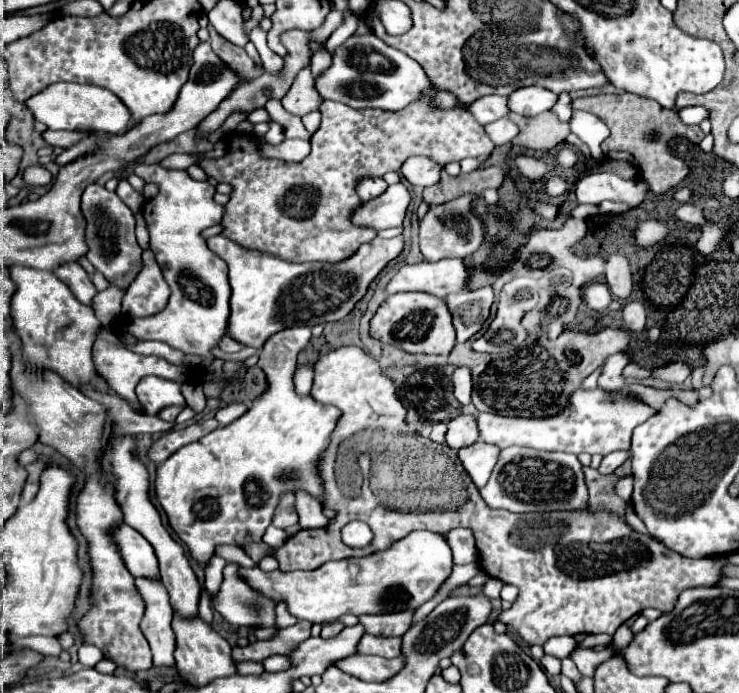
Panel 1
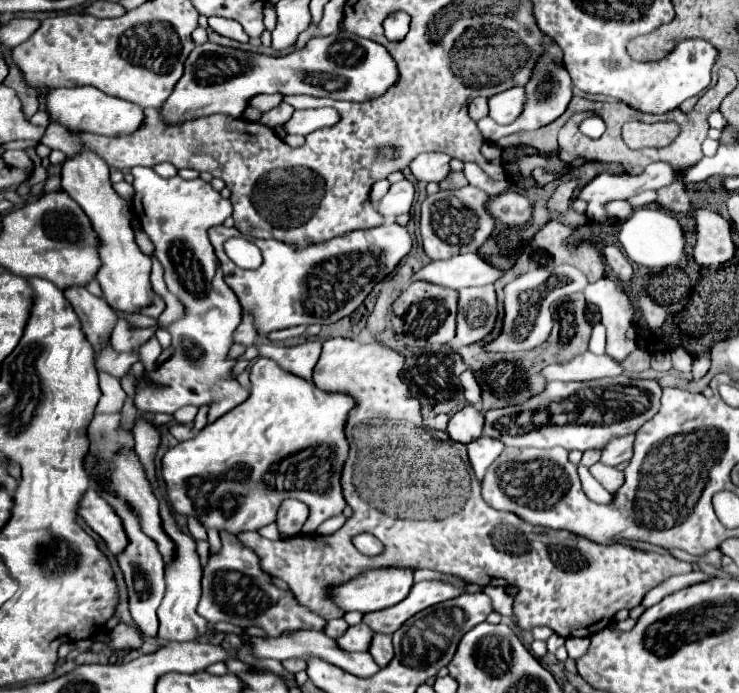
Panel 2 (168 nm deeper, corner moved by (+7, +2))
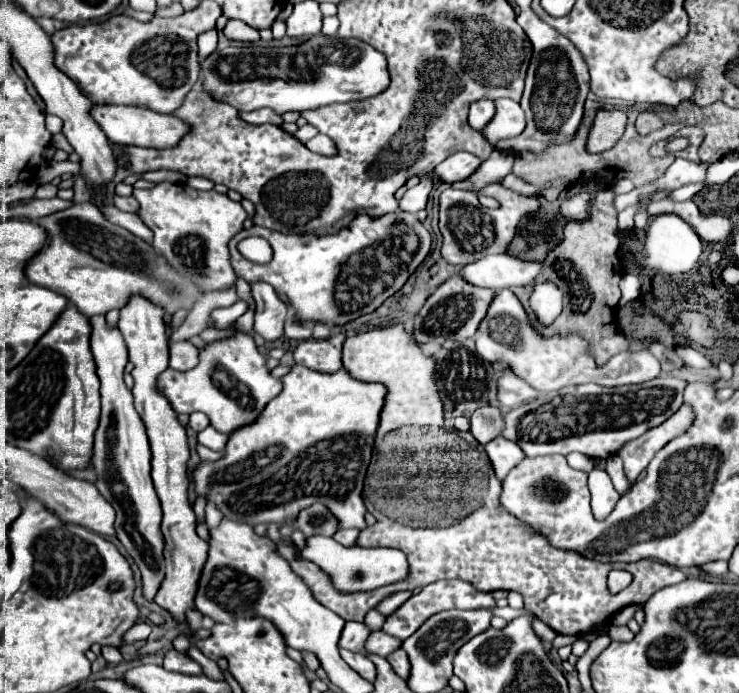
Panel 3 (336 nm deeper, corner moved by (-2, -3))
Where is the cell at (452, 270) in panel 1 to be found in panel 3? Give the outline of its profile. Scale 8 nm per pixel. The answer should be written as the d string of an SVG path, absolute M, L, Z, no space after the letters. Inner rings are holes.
M507 253L487 255L481 261L465 265L459 275L469 285L485 287L485 289L503 289L513 285L533 285L539 275L541 263L527 263Z

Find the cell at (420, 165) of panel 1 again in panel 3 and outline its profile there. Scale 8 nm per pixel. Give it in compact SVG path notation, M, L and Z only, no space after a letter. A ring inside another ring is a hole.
M461 151L461 153L453 153L445 161L441 161L433 169L433 173L445 183L455 183L455 181L465 181L467 177L471 177L479 165L481 165L481 161L477 161L477 157L471 157L469 153Z

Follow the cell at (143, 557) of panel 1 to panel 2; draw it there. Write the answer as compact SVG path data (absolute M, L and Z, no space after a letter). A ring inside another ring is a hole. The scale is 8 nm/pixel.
M90 488L80 504L80 508L76 510L76 514L80 518L84 518L84 522L96 532L102 536L102 540L106 542L108 550L118 554L120 550L124 550L128 546L128 540L126 540L126 534L124 534L124 528L120 524L120 518L118 514L110 508L110 504L96 494L94 488Z

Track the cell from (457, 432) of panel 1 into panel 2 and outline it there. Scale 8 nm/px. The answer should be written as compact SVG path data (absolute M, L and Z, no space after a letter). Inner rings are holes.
M464 406L450 418L448 432L452 440L470 444L472 440L480 438L482 426L484 426L484 414L476 406Z

